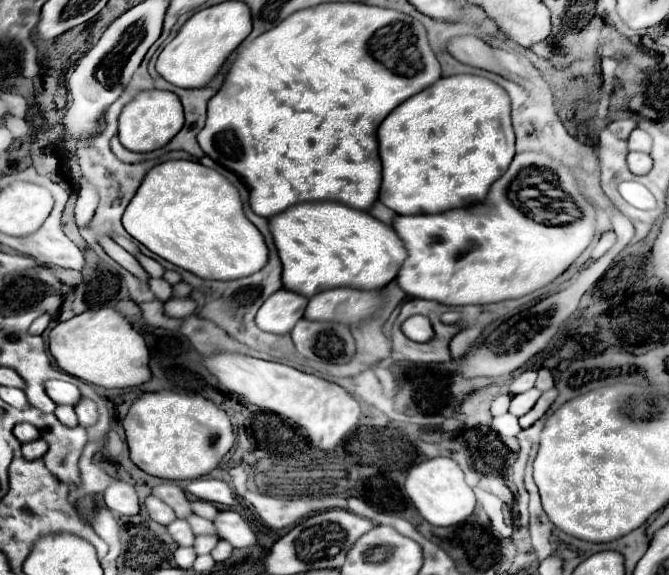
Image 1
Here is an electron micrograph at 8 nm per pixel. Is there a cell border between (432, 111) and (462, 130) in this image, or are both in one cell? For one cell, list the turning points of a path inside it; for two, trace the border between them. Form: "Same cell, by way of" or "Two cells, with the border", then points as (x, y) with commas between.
Same cell, by way of (450, 120)

